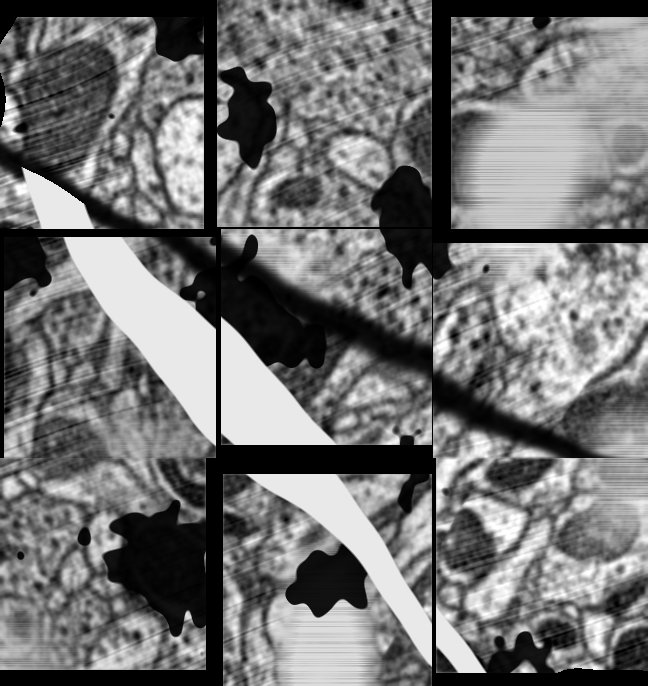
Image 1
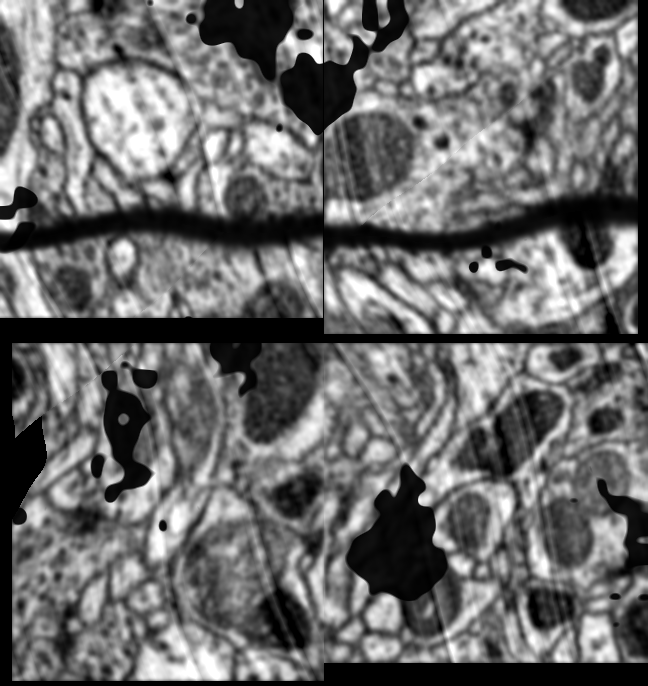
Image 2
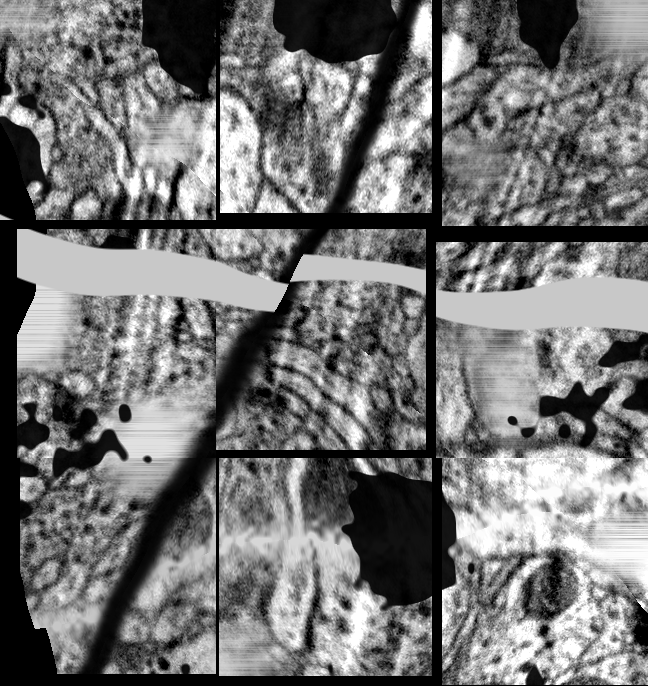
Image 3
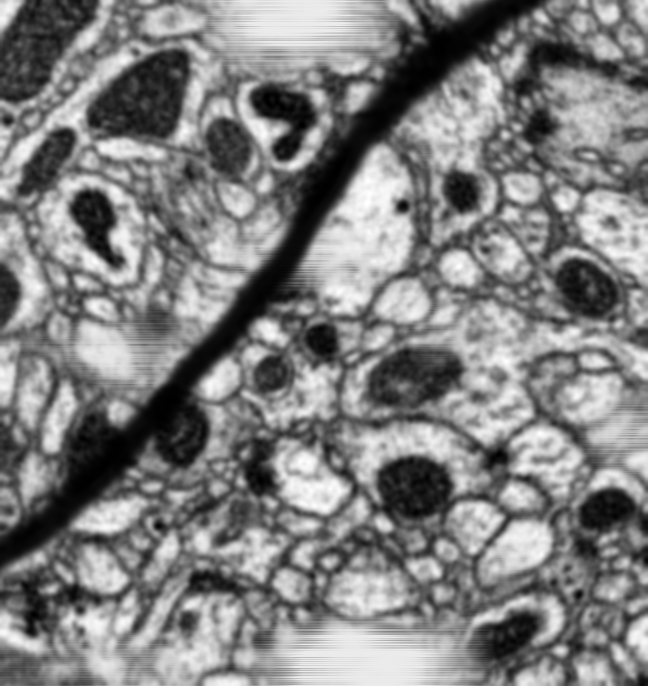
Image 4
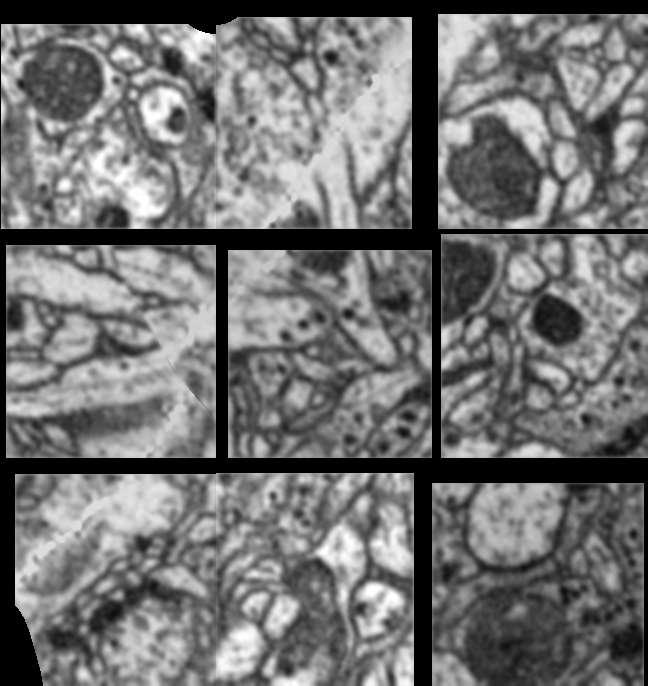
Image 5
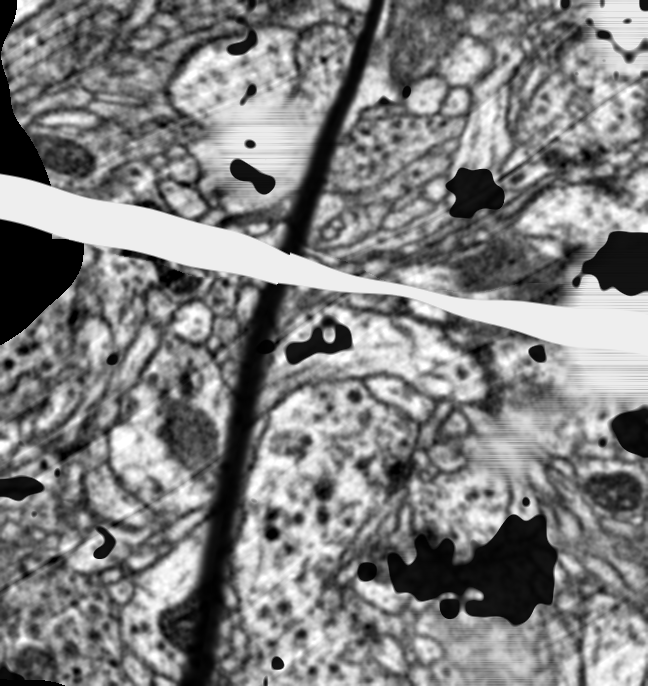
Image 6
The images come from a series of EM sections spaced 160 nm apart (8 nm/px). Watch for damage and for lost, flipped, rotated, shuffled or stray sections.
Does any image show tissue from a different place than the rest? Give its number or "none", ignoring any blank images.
4

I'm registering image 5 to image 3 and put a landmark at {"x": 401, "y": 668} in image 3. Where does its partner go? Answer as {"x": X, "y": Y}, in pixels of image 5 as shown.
{"x": 223, "y": 142}

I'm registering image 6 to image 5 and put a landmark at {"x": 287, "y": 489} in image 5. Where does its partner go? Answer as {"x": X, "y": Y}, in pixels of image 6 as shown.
{"x": 373, "y": 165}

